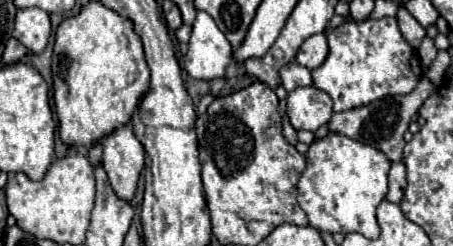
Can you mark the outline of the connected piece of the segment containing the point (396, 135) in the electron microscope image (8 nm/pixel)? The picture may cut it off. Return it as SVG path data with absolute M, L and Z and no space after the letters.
M423 76L417 88L405 96L387 96L385 100L375 100L373 104L367 104L365 108L353 108L349 112L335 112L327 124L329 132L379 148L391 162L397 162L403 158L403 146L405 146L403 134L407 132L409 122L413 120L417 110L433 92L435 92L435 84Z

